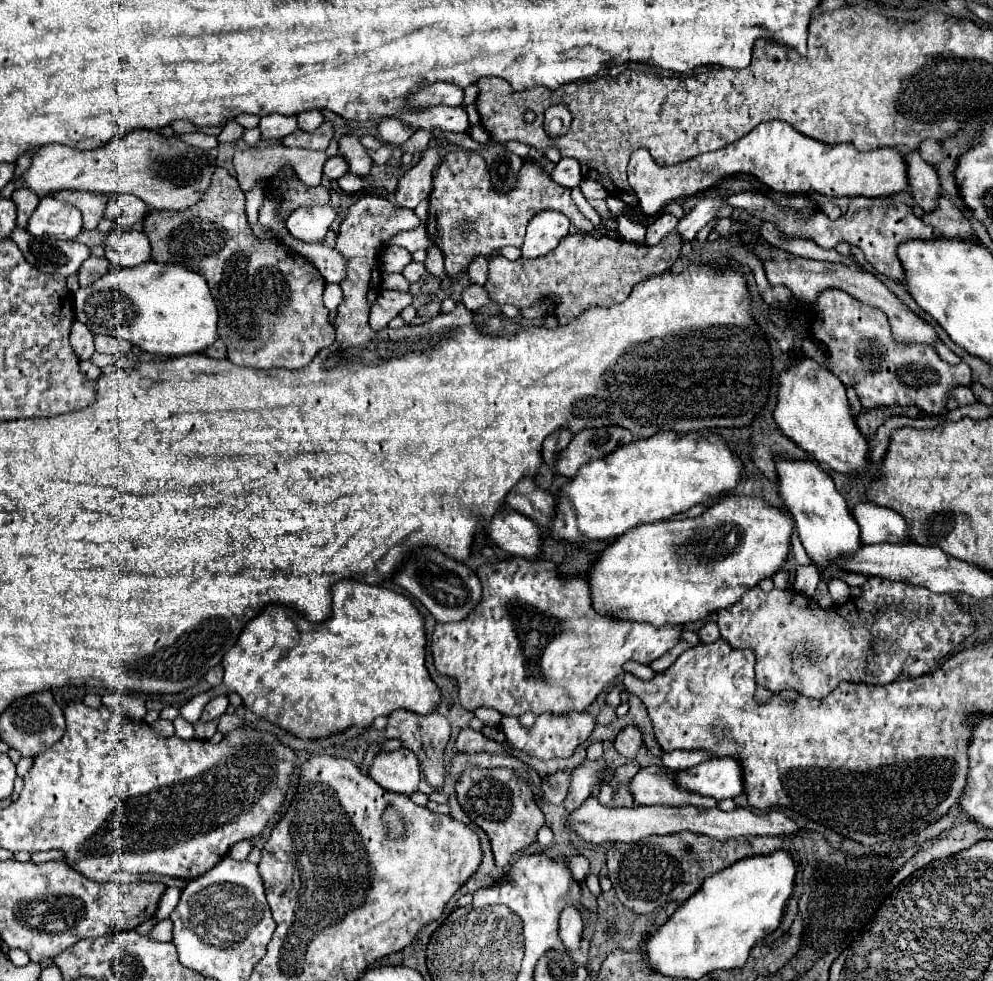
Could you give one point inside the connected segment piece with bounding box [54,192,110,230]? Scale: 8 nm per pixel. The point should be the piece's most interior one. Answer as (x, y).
(93, 206)

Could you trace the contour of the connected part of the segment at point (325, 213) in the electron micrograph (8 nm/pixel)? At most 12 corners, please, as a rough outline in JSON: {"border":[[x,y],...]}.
{"border":[[330,204],[296,208],[288,232],[322,244],[340,212]]}

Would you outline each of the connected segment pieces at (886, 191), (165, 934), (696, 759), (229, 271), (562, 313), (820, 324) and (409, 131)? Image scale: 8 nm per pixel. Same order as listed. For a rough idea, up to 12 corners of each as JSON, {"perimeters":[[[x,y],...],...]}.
{"perimeters":[[[782,120],[718,152],[660,166],[646,148],[628,182],[646,216],[732,174],[776,192],[892,196],[898,148],[828,146]],[[170,918],[160,920],[150,932],[158,942],[172,942]],[[670,752],[662,762],[672,772],[714,758],[708,752]],[[216,168],[150,212],[152,258],[208,280],[228,360],[298,370],[334,342],[318,268]],[[568,234],[546,258],[490,260],[498,304],[558,297],[558,326],[612,306],[678,260],[658,246]],[[842,290],[808,312],[830,370],[866,410],[944,412],[972,386],[928,346]],[[382,118],[378,132],[384,142],[400,146],[418,130],[398,118]]]}

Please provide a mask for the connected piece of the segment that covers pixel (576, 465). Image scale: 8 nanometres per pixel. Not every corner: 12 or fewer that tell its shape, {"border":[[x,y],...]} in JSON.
{"border":[[620,426],[582,430],[556,468],[574,478],[590,460],[612,454],[634,436]]}

